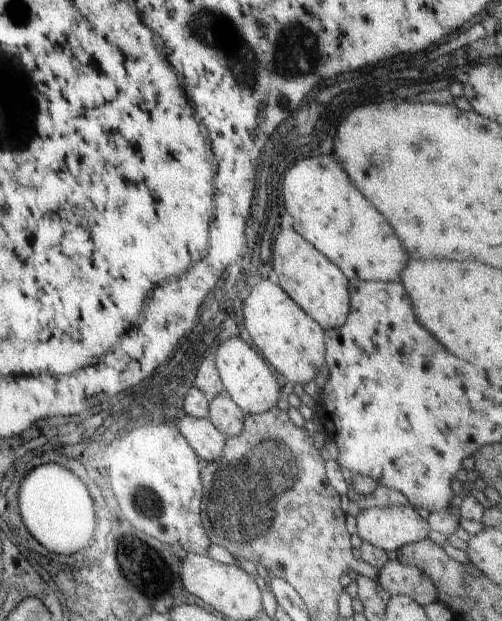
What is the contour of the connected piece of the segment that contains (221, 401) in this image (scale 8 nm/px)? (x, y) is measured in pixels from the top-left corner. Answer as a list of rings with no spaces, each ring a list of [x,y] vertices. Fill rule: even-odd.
[[[220,393],[209,400],[206,417],[226,438],[240,433],[246,416],[247,413],[238,409],[226,393]]]

